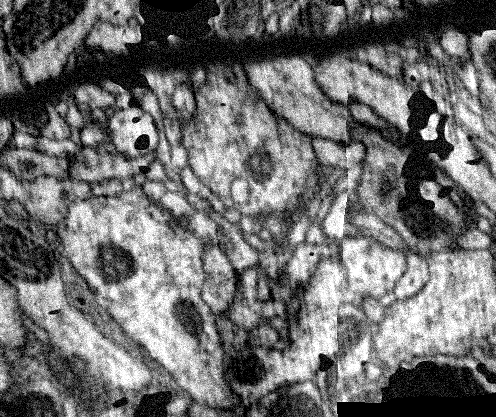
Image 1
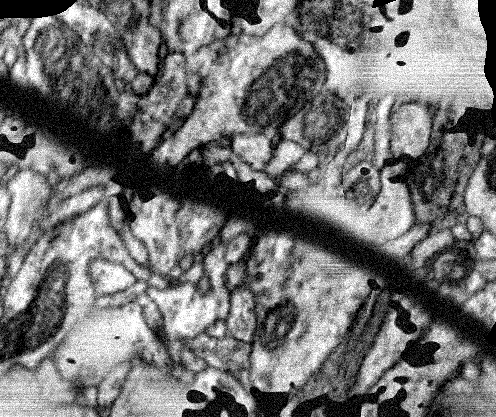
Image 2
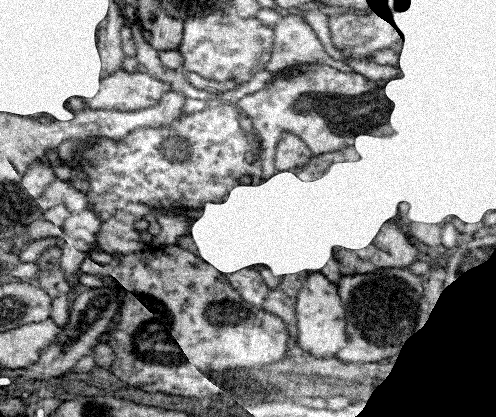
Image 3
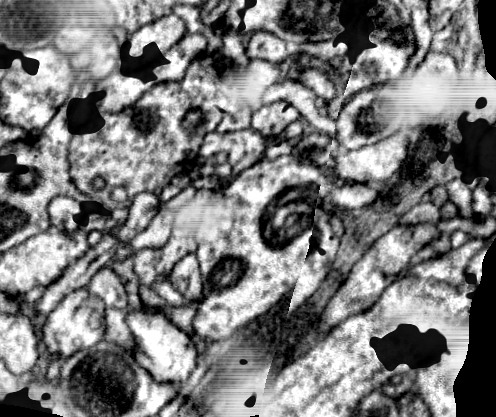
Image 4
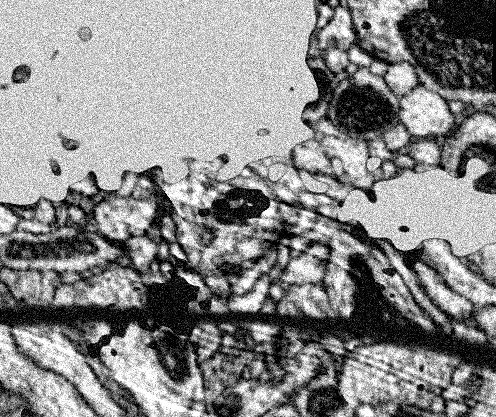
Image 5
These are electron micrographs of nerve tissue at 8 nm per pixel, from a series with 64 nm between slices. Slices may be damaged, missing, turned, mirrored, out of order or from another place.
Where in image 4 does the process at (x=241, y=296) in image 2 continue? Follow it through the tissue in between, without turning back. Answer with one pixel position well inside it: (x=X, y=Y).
(x=185, y=279)

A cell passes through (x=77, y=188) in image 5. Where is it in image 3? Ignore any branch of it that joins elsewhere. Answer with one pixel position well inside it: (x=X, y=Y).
(x=27, y=270)

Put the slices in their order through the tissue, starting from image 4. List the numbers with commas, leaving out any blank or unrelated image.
4, 3, 2, 5, 1

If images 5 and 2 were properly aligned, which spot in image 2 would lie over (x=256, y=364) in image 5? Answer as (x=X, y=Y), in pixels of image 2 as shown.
(x=195, y=360)

